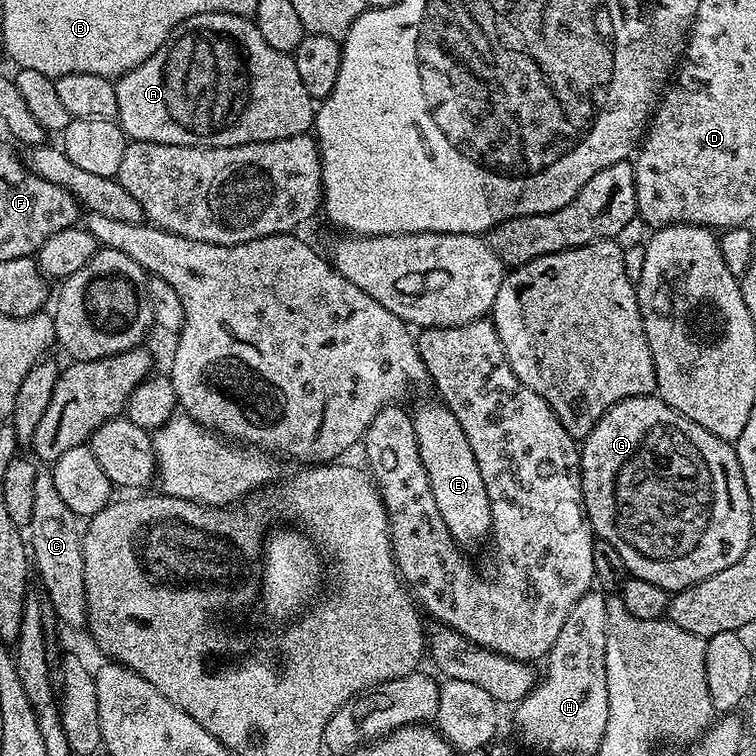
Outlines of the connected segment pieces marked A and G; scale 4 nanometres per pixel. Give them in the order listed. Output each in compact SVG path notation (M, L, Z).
M203 12L186 18L184 23L178 25L171 34L134 70L130 70L115 81L118 94L118 110L116 120L120 129L124 131L129 141L145 140L146 142L158 142L159 144L173 144L174 146L190 146L191 148L233 148L243 144L257 144L258 142L270 142L281 140L291 136L303 136L313 127L316 119L316 108L310 94L306 94L306 86L302 86L302 78L298 75L298 66L295 59L289 53L274 50L269 46L266 38L262 38L262 30L258 30L255 19L248 16L239 16L229 12Z
M659 395L631 396L610 406L610 410L602 414L594 430L590 430L590 434L583 437L579 450L584 509L588 511L592 531L599 539L610 542L610 546L614 546L618 554L622 554L625 569L635 579L654 582L654 586L662 586L669 594L680 592L683 588L689 588L692 584L710 578L710 574L718 574L718 570L726 570L726 566L738 562L738 558L746 554L749 544L753 543L754 530L750 526L750 494L746 494L746 482L742 478L742 466L738 466L735 447L729 441L710 434L710 430L702 430L698 422L690 422L690 418L678 414L678 410L671 408L665 400L660 399Z

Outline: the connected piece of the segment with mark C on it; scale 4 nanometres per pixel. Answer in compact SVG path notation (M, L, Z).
M40 466L40 467L37 467L37 469L36 469L36 478L35 478L35 482L34 482L34 518L32 519L32 522L30 525L30 560L31 560L31 563L34 565L35 575L36 575L36 572L38 575L40 575L40 584L42 587L44 587L44 592L45 592L45 593L43 592L43 595L46 597L46 600L47 600L46 595L48 595L48 600L50 603L52 603L52 608L54 611L56 611L57 618L60 619L61 622L64 623L65 626L68 628L83 629L85 627L85 625L87 625L87 623L88 623L88 603L86 602L86 574L84 573L84 534L82 531L82 520L81 520L81 517L78 517L74 514L74 510L70 510L70 506L66 506L66 502L62 502L62 497L61 497L61 495L58 494L57 487L54 486L54 478L52 477L51 467L48 467L48 466Z

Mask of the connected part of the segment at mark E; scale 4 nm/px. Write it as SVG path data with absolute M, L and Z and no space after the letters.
M443 402L435 403L420 404L416 412L411 413L420 461L426 466L438 514L442 514L442 522L446 522L456 543L461 546L476 544L492 530L492 507L482 482L482 470L478 470L474 450L470 450L466 430L462 430L458 418L454 418Z

